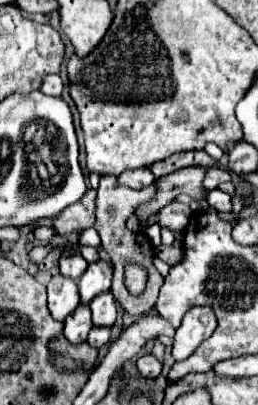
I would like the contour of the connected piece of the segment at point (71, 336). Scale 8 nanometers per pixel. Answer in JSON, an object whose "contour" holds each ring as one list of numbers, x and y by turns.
{"contour":[[78,305,78,309,74,313,70,313,64,321,64,337,72,345,84,343,90,329,92,329,92,319,90,319,90,307,88,305]]}

